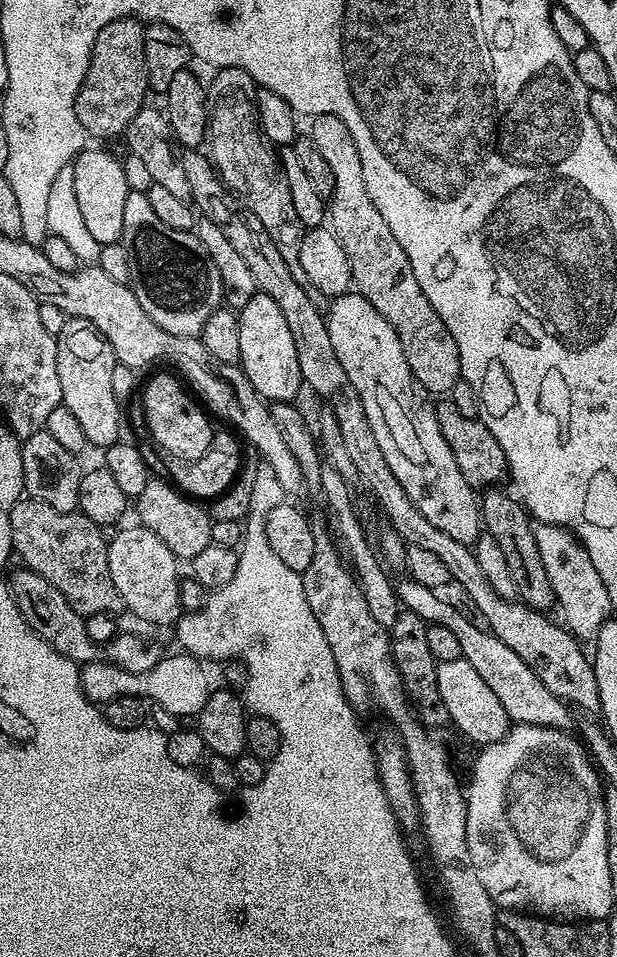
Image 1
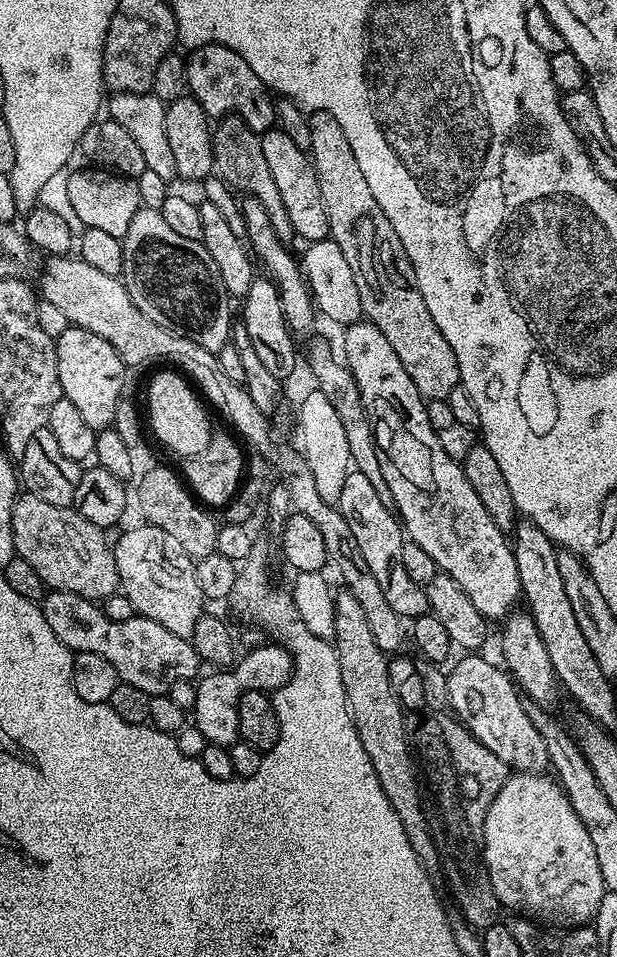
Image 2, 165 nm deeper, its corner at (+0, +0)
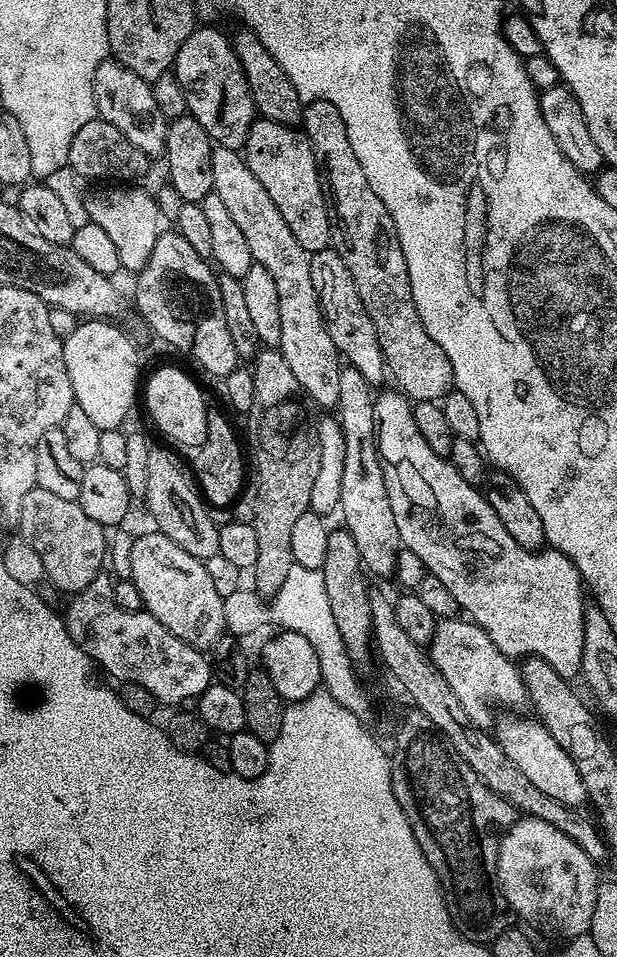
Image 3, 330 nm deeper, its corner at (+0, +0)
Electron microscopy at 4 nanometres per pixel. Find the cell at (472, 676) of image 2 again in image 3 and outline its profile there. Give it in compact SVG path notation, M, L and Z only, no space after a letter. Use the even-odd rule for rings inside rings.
M535 721L508 724L498 732L498 739L506 758L510 758L510 762L514 762L514 766L518 766L518 770L522 770L522 774L526 774L526 778L530 778L530 782L542 790L542 794L550 794L550 798L573 810L579 809L579 804L588 804L586 786L582 786L582 778L578 778L578 770L574 762L570 762L570 754L566 754L566 750L554 742L550 730L546 730L543 724Z

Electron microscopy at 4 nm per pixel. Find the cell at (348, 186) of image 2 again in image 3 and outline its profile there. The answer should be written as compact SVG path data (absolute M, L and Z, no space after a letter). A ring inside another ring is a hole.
M325 100L307 101L303 105L302 131L312 144L316 163L322 169L323 183L330 193L334 209L334 247L342 262L346 262L346 270L350 270L350 278L354 278L354 286L358 286L358 298L362 298L362 306L366 306L366 314L370 314L374 322L387 375L409 401L443 401L445 394L454 388L450 358L446 358L442 346L426 334L422 318L418 318L394 218L390 218L386 206L382 206L382 198L370 190L362 162L358 162L354 146L350 146L346 122L342 122L338 106Z

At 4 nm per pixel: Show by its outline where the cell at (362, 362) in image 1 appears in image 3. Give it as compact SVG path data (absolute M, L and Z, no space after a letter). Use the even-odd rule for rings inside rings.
M399 391L384 392L375 397L376 445L380 461L384 464L386 494L390 494L390 506L394 509L394 522L403 547L414 550L422 558L426 572L446 586L454 596L459 611L488 635L490 642L513 658L545 660L562 679L572 682L581 675L582 638L584 637L584 609L586 588L580 572L570 562L565 552L545 547L536 551L518 546L498 522L498 514L490 506L483 491L477 485L466 482L452 464L451 459L434 454L426 438L414 422L412 404Z

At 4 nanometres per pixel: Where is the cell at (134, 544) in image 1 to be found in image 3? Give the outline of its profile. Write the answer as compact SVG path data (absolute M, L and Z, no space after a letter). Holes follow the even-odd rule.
M151 530L145 536L140 536L132 544L132 553L128 556L128 568L130 578L134 586L138 586L138 594L142 594L144 611L149 612L170 634L182 638L190 646L201 650L212 650L219 645L222 637L225 635L226 627L224 625L224 597L214 590L210 574L206 574L206 566L203 560L194 558L178 546L170 537L165 536L159 530Z

